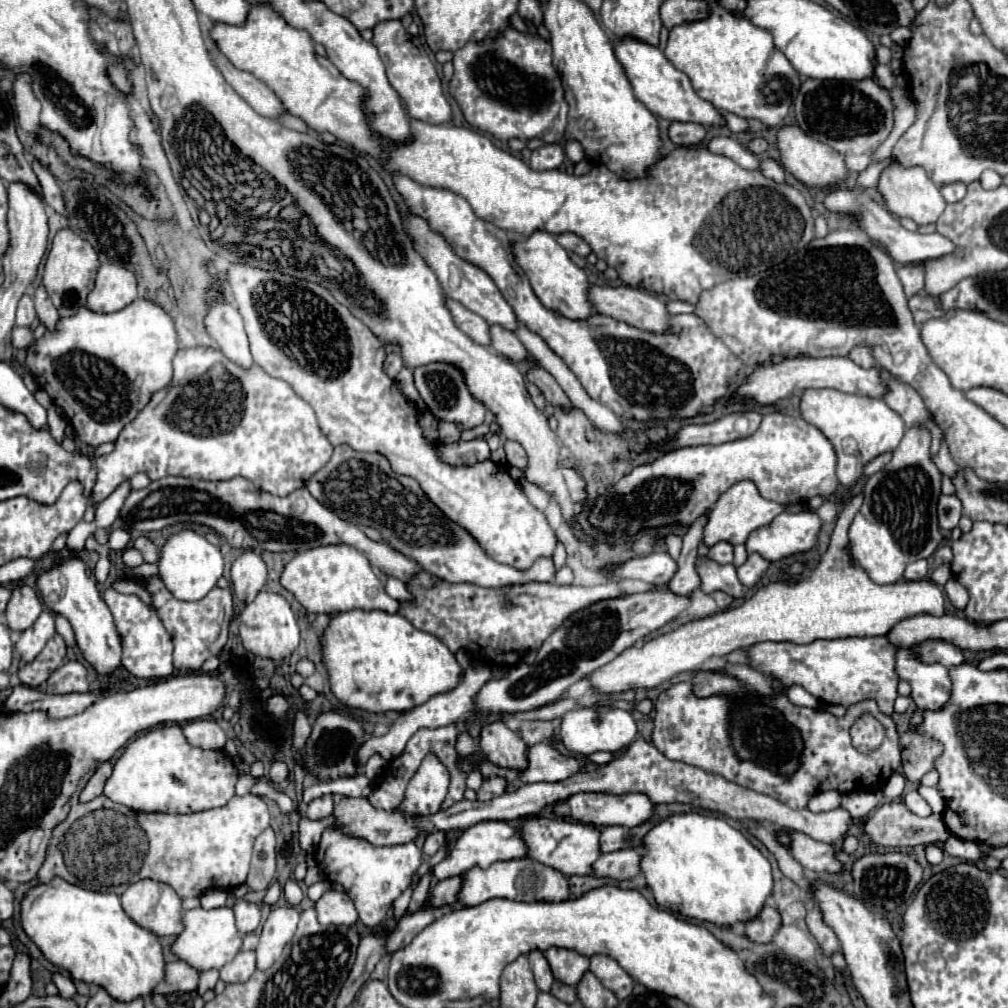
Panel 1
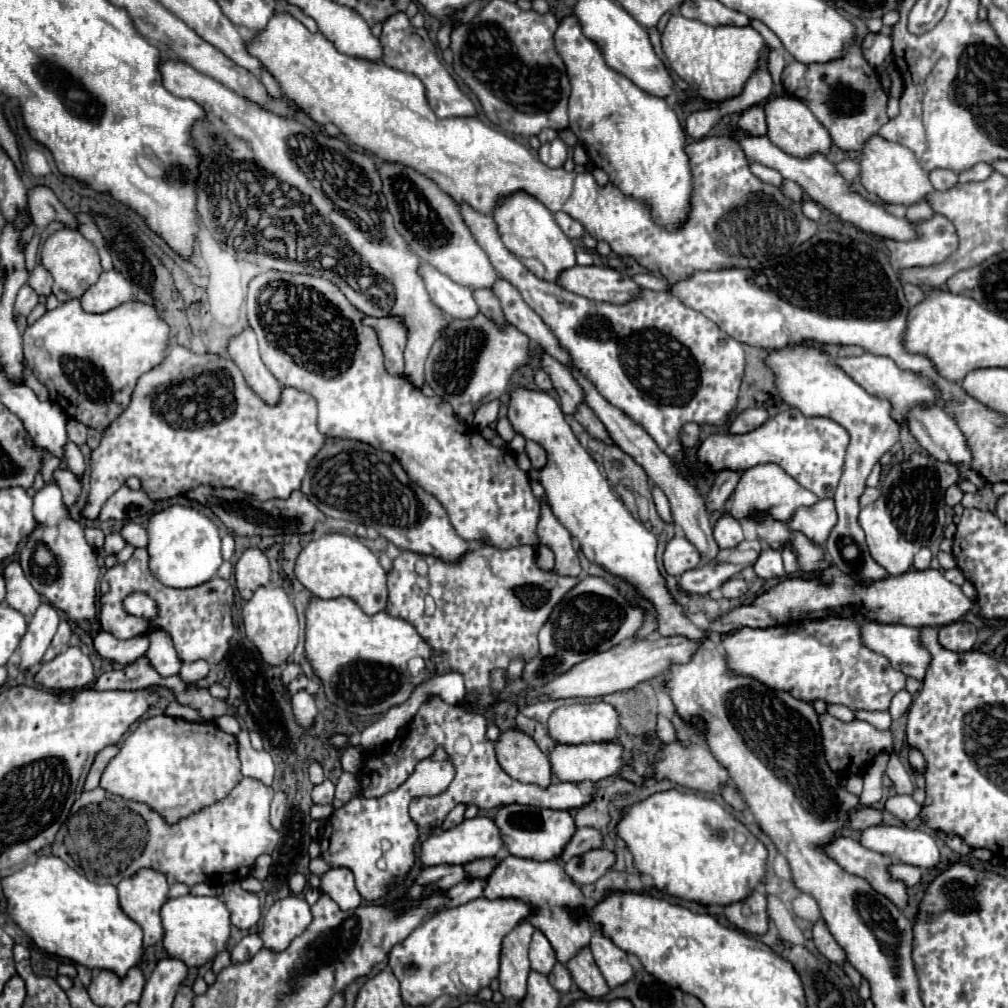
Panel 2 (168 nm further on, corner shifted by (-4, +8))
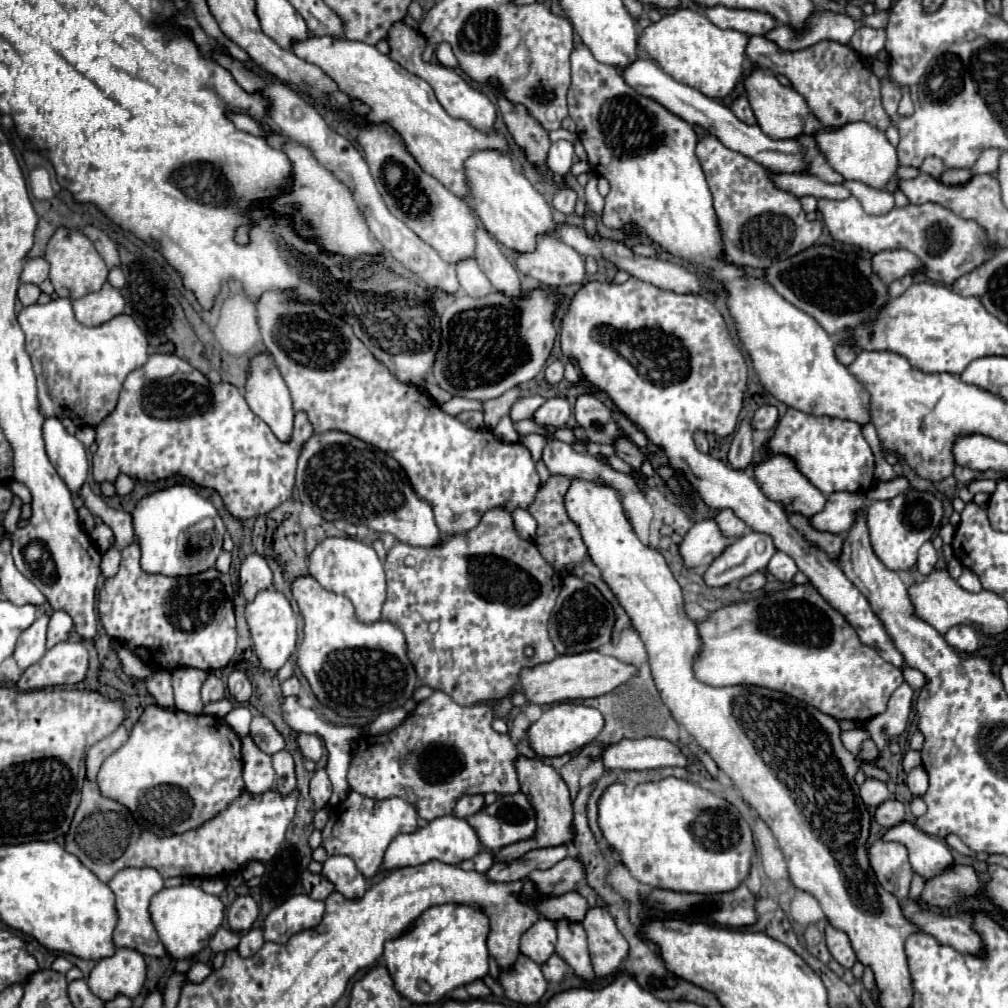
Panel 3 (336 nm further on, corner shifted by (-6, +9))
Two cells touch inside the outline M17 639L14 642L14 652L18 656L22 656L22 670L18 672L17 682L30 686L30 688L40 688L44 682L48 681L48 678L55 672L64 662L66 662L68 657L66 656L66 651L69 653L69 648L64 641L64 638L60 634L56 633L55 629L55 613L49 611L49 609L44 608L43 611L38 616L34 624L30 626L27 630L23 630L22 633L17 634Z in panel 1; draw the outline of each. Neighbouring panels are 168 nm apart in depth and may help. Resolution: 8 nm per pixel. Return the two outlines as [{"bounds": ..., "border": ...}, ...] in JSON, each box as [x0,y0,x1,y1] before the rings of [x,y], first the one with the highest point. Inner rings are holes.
[{"bounds":[14,608,56,664],"border":[[[44,608],[30,628],[17,634],[17,638],[20,638],[20,640],[18,642],[17,639],[15,640],[14,652],[17,656],[20,652],[22,664],[32,662],[44,649],[44,645],[48,643],[49,638],[54,636],[54,633],[56,633],[55,613]]]},{"bounds":[17,633,69,688],"border":[[[54,633],[48,640],[48,643],[44,645],[44,649],[40,654],[32,660],[22,664],[22,670],[18,672],[17,682],[30,686],[30,688],[40,688],[44,682],[48,681],[48,678],[55,672],[68,657],[66,651],[69,653],[69,648],[64,641],[64,638],[58,633]]]}]

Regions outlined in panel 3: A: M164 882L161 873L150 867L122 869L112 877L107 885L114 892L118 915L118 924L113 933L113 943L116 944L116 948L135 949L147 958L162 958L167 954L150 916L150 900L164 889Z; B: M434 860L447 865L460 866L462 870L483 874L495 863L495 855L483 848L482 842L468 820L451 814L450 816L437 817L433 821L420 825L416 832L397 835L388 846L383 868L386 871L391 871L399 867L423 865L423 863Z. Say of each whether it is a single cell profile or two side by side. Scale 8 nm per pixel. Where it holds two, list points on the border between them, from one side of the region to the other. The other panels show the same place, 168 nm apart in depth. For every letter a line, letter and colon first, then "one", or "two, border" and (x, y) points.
A: one
B: two, border (484, 849), (463, 860), (459, 865)

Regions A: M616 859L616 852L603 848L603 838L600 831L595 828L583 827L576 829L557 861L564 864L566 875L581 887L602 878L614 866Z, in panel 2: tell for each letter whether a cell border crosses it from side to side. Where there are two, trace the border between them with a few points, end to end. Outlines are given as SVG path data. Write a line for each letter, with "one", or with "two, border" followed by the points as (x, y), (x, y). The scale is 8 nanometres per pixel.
A: two, border (602, 848), (594, 848), (580, 855), (573, 855), (564, 864)

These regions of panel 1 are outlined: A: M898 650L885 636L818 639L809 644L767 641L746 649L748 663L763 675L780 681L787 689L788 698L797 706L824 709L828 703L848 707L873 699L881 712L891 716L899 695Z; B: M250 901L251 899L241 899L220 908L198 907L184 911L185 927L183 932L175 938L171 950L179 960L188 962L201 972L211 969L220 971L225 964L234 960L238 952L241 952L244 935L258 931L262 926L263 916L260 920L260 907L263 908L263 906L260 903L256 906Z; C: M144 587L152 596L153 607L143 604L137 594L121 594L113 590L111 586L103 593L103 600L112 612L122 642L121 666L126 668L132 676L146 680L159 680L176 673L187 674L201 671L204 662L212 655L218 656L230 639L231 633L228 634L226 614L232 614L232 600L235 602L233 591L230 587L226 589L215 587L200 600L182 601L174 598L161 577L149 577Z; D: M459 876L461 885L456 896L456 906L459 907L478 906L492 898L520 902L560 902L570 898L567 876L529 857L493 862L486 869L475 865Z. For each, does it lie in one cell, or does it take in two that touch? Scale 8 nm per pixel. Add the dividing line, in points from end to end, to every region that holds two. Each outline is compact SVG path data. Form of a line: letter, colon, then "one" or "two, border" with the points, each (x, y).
A: two, border (787, 689), (793, 684), (802, 685), (824, 703)
B: two, border (230, 904), (235, 927), (243, 936)
C: two, border (152, 608), (158, 613), (158, 617), (172, 641), (172, 664), (176, 672)
D: one

